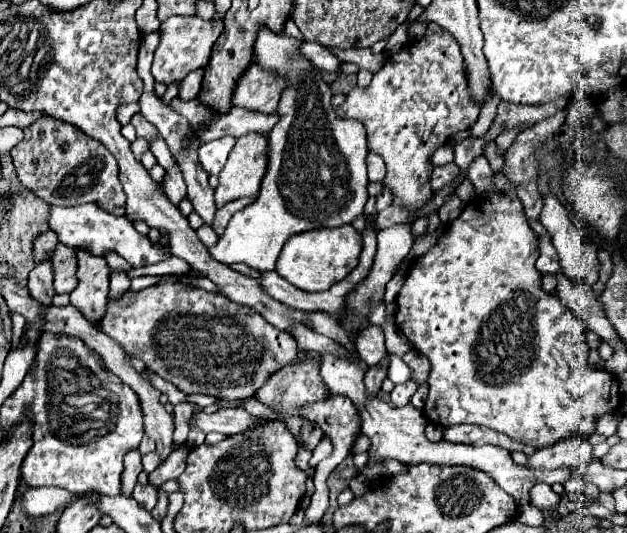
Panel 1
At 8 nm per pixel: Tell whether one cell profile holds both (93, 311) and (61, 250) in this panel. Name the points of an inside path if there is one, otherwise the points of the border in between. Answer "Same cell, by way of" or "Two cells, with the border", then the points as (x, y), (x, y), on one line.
Two cells, with the border (70, 293), (77, 287), (78, 284), (78, 262), (76, 251)

